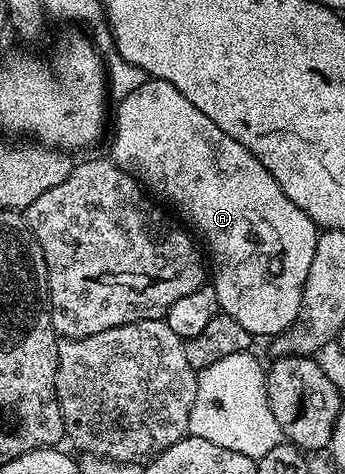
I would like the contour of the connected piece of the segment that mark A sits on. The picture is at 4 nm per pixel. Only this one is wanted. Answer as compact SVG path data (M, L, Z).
M146 78L143 86L139 86L139 90L131 90L131 94L127 94L127 98L119 101L115 108L115 116L116 112L117 121L114 124L112 121L111 124L113 145L110 146L108 155L114 164L119 165L127 175L135 177L138 184L148 189L158 201L166 200L166 202L161 202L168 205L170 209L178 208L181 212L189 211L189 220L197 227L196 235L198 237L201 235L205 239L205 244L209 247L210 254L213 255L211 283L217 295L218 309L224 315L235 318L235 322L239 322L239 326L243 326L243 330L247 330L250 337L272 338L286 332L292 324L297 323L302 315L303 286L307 282L307 270L311 270L311 258L315 258L315 246L319 235L317 225L311 218L307 218L307 214L303 214L303 210L299 210L299 206L295 206L295 202L291 202L291 198L287 198L287 194L283 194L279 182L275 182L275 178L271 178L271 174L261 165L259 158L255 158L247 149L239 146L239 142L235 142L235 138L223 134L223 130L219 130L219 126L215 126L215 122L211 122L211 118L207 118L207 114L203 114L203 110L199 110L199 106L191 106L191 102L187 102L187 98L183 98L183 94L179 94L179 90L175 90L175 86L171 82Z

